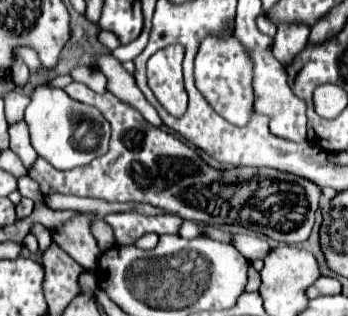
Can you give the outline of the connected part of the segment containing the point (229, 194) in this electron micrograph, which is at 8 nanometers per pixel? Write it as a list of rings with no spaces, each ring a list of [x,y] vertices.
[[[69,83],[65,93],[79,103],[97,107],[111,123],[113,137],[105,155],[73,171],[57,171],[47,161],[37,159],[29,169],[29,176],[39,184],[43,195],[61,193],[107,201],[151,203],[177,213],[183,219],[195,219],[215,227],[235,225],[237,221],[237,227],[251,229],[287,245],[301,243],[309,237],[321,197],[319,187],[311,181],[289,173],[277,173],[275,169],[237,167],[229,171],[215,171],[197,157],[193,147],[185,145],[171,133],[149,125],[135,107],[119,101],[113,93],[95,93],[83,83]]]

